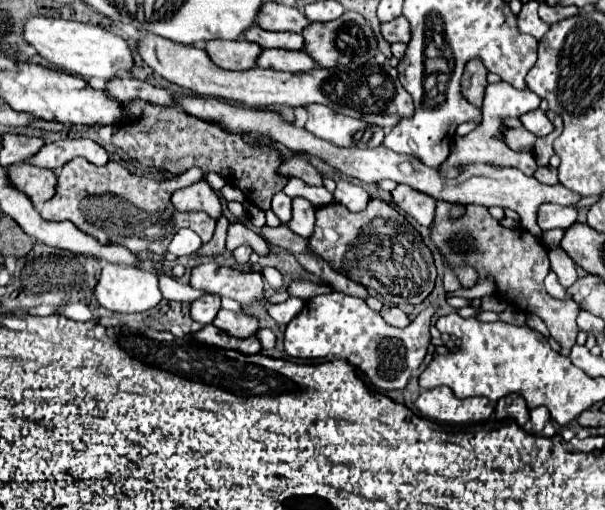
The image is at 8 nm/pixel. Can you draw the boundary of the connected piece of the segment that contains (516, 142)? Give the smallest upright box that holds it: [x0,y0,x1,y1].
[503,127,537,153]

